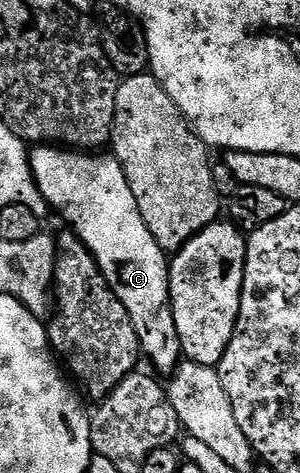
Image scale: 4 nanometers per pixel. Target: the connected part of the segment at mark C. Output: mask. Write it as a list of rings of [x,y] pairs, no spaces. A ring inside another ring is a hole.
[[[35,146],[29,152],[31,173],[39,193],[45,198],[48,209],[63,215],[68,229],[74,232],[79,240],[93,254],[105,282],[117,294],[121,306],[129,310],[129,318],[133,322],[133,330],[139,339],[139,347],[145,360],[148,360],[154,371],[174,373],[184,359],[181,350],[181,338],[177,334],[177,322],[173,322],[171,309],[171,269],[169,256],[157,246],[153,234],[149,234],[149,226],[145,226],[145,218],[141,218],[141,210],[137,210],[137,198],[133,198],[133,190],[129,190],[129,182],[125,178],[125,170],[121,170],[121,162],[114,154],[92,154],[87,150],[68,150],[63,146]]]

